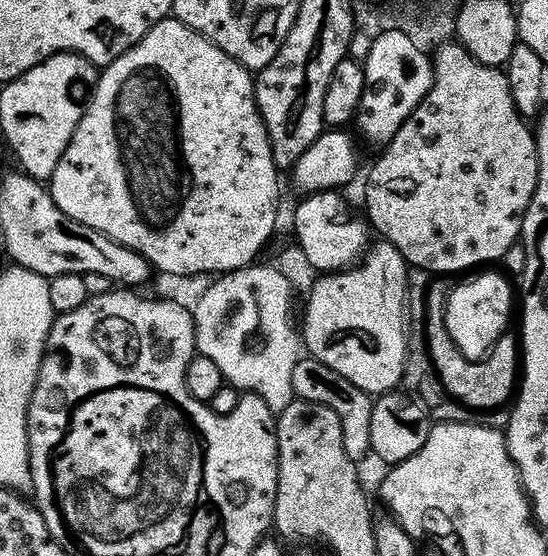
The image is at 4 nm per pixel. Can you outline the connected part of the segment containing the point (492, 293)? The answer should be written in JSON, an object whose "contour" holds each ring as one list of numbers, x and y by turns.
{"contour":[[483,272,475,278,453,287,446,295,444,331,450,337,452,344,458,349,463,357,467,357,467,350,463,344,475,342,477,355,484,358,491,348,502,339,511,312,513,300,509,290,509,279,504,273]]}

